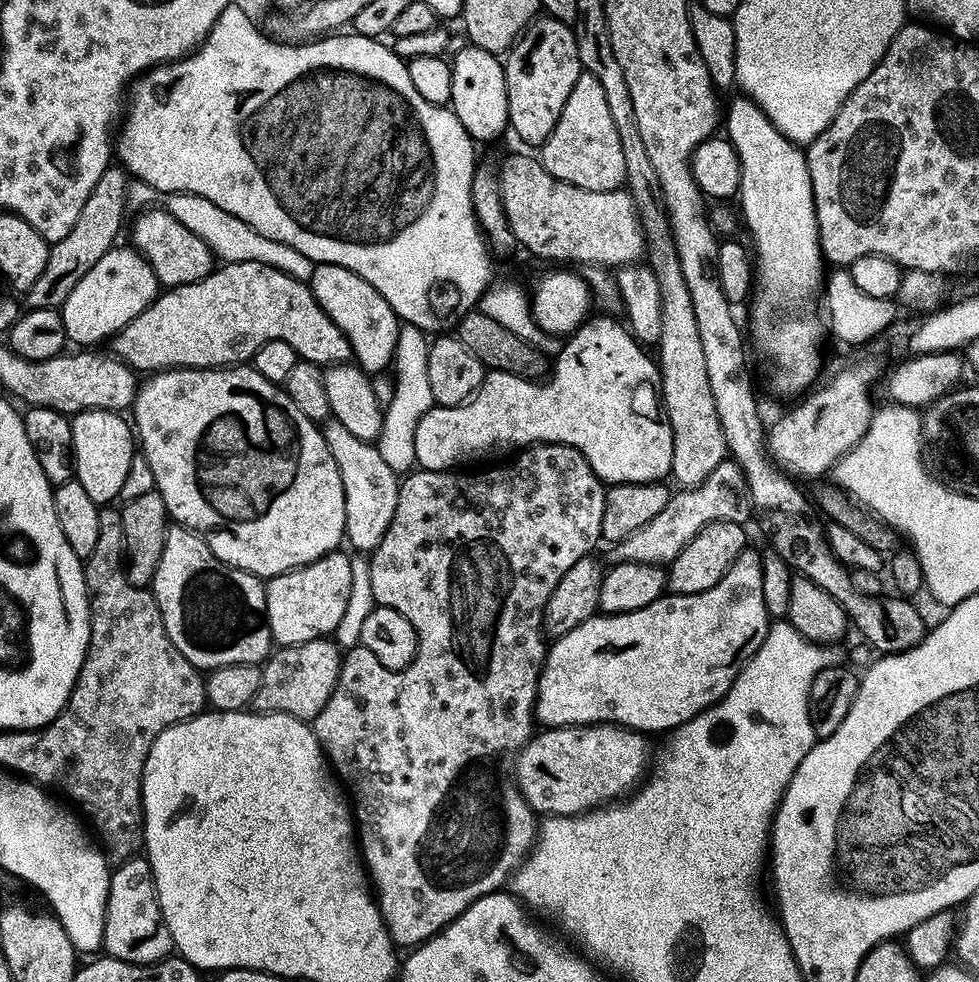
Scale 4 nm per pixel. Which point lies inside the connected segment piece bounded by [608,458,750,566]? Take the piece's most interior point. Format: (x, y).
(721, 497)

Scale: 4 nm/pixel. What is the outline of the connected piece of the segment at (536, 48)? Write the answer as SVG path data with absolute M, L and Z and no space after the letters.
M543 14L537 15L512 43L502 63L506 78L508 122L511 131L516 131L516 136L522 143L539 146L544 143L550 130L556 125L556 119L562 114L562 106L566 106L566 98L570 98L570 90L574 90L574 82L578 82L582 71L578 58L578 42L574 42L572 25L563 24Z

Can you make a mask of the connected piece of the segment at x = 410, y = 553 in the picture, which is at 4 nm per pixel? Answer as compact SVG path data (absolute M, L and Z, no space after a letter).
M534 444L523 450L517 451L516 456L512 460L512 464L500 464L497 468L488 468L485 472L468 472L472 470L449 470L446 472L425 472L423 470L412 470L407 473L399 481L397 490L397 509L394 510L392 519L390 519L389 528L385 531L385 536L375 549L370 552L368 560L368 569L370 570L370 590L374 594L377 605L393 608L398 610L398 614L402 614L402 618L406 618L410 622L410 626L414 626L416 631L416 653L410 662L410 666L406 666L401 672L391 672L389 668L383 668L378 662L378 658L374 658L374 654L363 650L348 650L343 653L340 662L340 673L338 674L338 682L334 686L334 690L330 694L330 698L326 702L326 706L322 706L322 714L318 714L318 718L310 721L310 727L316 740L320 743L320 748L324 751L325 757L334 769L335 775L338 777L339 783L346 789L347 795L350 797L350 807L354 813L354 828L358 833L358 851L362 857L362 863L370 877L371 887L374 889L374 899L380 908L380 913L384 919L386 930L390 934L392 943L400 950L411 950L417 944L423 944L431 936L436 935L446 927L451 920L458 918L465 912L471 904L476 901L476 888L480 888L483 896L492 893L492 880L480 880L480 884L472 884L472 888L460 888L460 892L436 892L436 888L432 888L432 884L428 884L428 880L424 880L424 876L420 876L420 868L416 868L416 856L412 856L412 848L416 848L416 836L420 836L420 832L424 832L424 824L428 824L428 812L432 812L432 804L436 804L436 800L440 800L440 792L444 792L444 788L448 788L448 784L496 784L497 782L506 782L510 779L508 772L503 772L503 768L513 763L514 757L519 753L520 749L532 739L534 735L534 713L536 710L536 687L540 681L540 668L544 665L544 653L546 651L546 637L544 629L541 628L542 614L546 602L550 598L550 594L554 594L554 586L558 586L558 582L562 582L562 574L566 574L566 570L570 570L574 566L574 562L578 562L583 556L589 555L593 550L592 547L596 543L601 543L600 527L602 526L602 510L604 509L604 494L606 485L600 480L590 466L590 462L586 462L586 458L578 451L565 444Z

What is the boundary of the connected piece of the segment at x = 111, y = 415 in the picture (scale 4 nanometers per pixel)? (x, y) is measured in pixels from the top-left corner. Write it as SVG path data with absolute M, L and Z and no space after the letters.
M88 408L71 417L75 479L85 488L86 494L90 494L90 498L101 506L111 505L119 497L122 482L126 482L126 470L130 470L134 455L134 428L124 418L119 412L98 408Z

